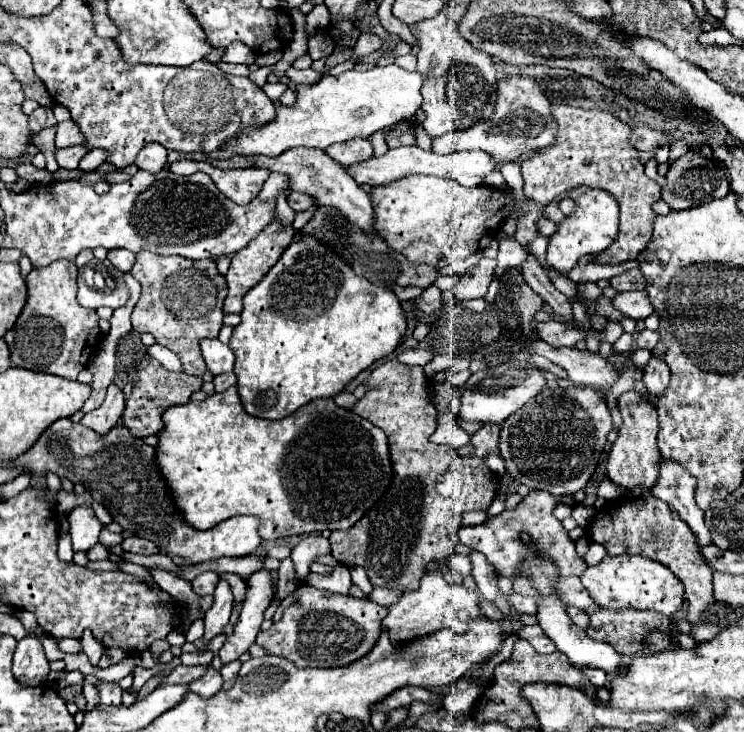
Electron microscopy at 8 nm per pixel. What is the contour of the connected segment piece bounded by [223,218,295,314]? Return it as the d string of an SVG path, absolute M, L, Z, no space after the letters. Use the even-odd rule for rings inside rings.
M273 218L273 222L269 226L265 226L257 238L253 238L243 250L239 250L237 254L231 256L231 266L229 266L229 272L225 274L227 286L229 286L229 294L227 294L225 306L223 306L225 314L241 312L241 308L243 308L241 300L243 300L245 292L249 288L253 288L253 284L261 282L265 272L269 272L269 268L277 262L277 256L281 256L281 252L289 246L289 240L293 240L293 236L295 236L295 230L291 224L283 224L279 218Z

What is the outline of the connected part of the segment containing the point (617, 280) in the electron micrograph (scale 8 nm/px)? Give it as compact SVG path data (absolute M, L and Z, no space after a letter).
M631 268L619 276L613 276L611 280L611 286L617 290L617 292L627 292L627 290L645 290L647 282L645 282L645 276L639 268Z

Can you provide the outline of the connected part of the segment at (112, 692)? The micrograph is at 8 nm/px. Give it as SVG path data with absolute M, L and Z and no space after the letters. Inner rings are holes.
M99 682L97 690L99 690L99 706L117 706L117 704L121 704L123 690L119 688L117 682L109 682L109 684Z

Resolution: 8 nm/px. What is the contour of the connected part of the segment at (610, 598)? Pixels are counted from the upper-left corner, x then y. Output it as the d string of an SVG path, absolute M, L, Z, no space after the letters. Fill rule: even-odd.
M605 556L599 564L589 566L581 576L583 586L601 608L635 608L655 610L665 616L675 616L683 608L685 586L677 576L661 562L653 562L645 556Z

